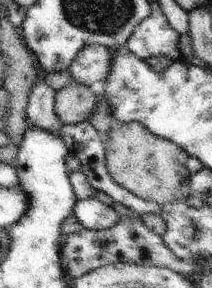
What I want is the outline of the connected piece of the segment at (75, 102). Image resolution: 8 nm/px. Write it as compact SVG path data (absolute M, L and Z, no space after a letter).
M72 80L56 92L54 110L63 125L75 125L92 116L97 102L98 97L88 86Z

